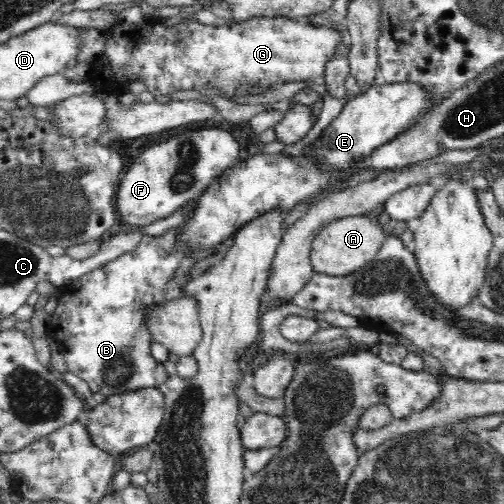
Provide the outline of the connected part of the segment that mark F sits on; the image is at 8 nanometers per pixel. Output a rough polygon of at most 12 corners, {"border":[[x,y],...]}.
{"border":[[218,128],[148,148],[122,173],[119,218],[142,228],[198,199],[238,141]]}

